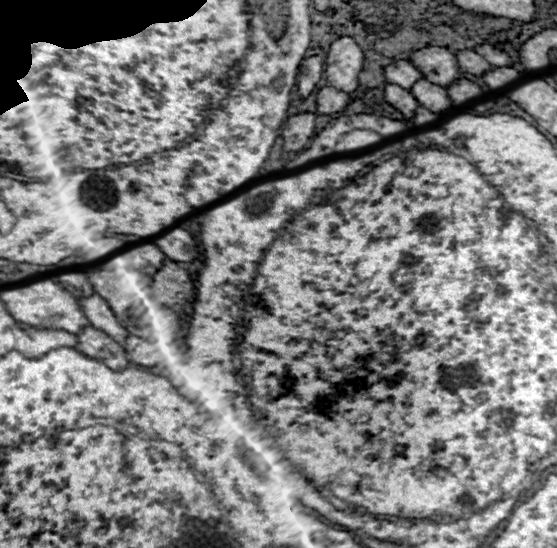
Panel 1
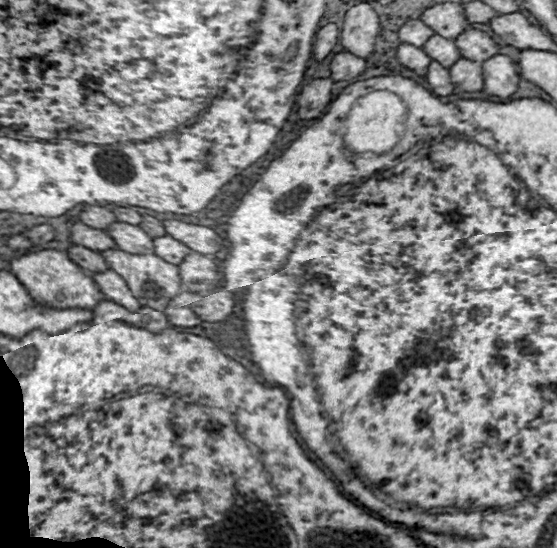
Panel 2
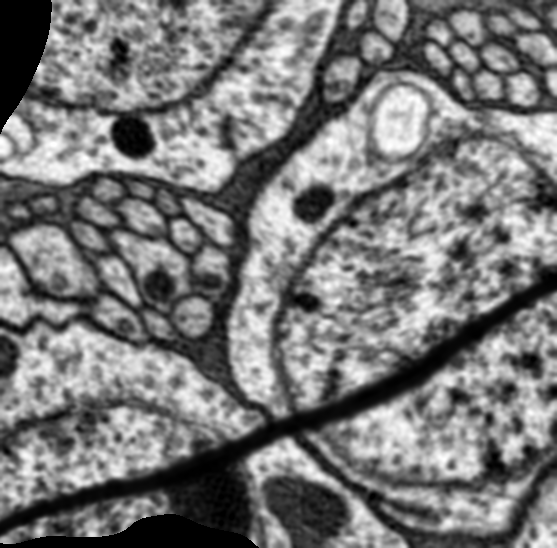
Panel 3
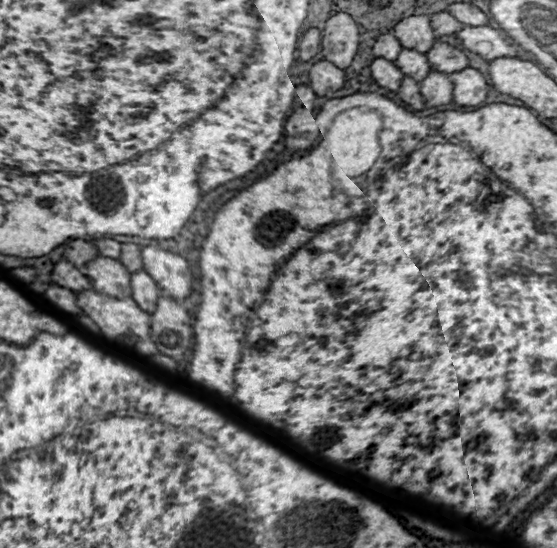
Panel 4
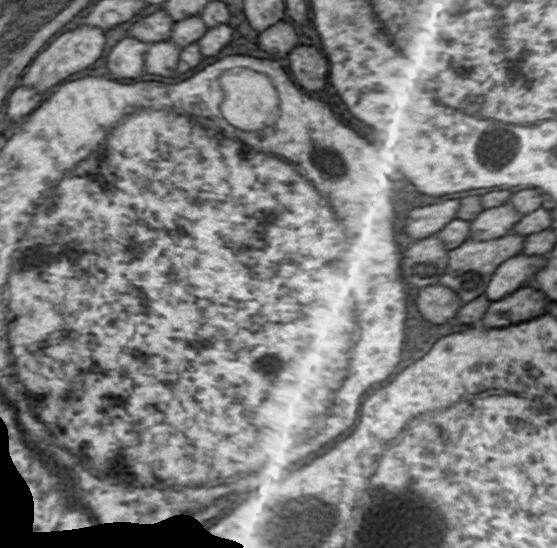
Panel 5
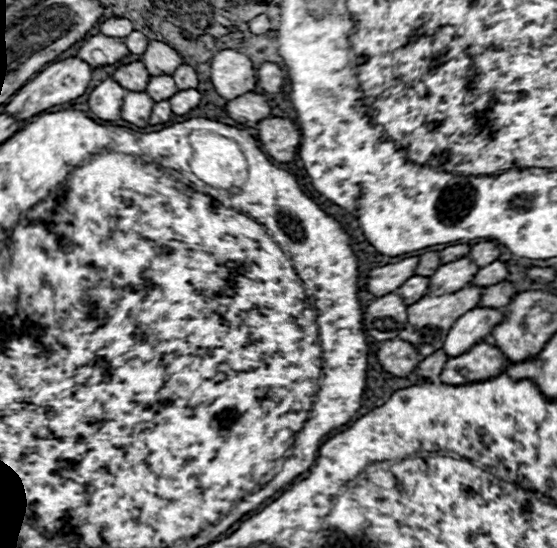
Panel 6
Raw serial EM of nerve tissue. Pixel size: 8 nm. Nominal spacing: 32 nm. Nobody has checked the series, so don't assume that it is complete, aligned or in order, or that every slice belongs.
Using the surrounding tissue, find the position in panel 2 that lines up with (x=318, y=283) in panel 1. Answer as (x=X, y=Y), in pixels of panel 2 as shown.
(x=376, y=262)

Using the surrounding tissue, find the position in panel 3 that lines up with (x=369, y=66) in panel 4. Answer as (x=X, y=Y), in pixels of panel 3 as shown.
(x=419, y=46)

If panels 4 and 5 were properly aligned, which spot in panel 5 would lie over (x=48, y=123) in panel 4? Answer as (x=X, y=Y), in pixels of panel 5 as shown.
(x=550, y=68)

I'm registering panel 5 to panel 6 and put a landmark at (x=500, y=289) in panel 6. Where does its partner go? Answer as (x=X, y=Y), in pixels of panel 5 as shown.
(x=544, y=236)

